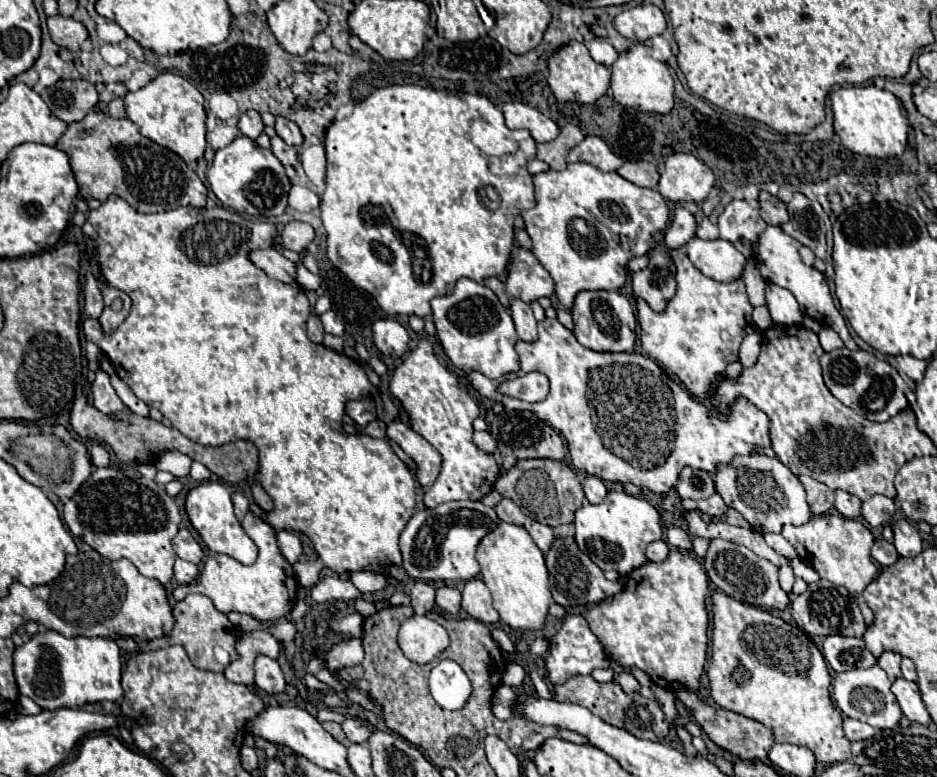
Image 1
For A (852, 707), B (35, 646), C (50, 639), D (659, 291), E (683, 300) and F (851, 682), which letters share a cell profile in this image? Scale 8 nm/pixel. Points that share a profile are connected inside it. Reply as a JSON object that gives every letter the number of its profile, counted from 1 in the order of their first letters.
{"A":1,"B":2,"C":2,"D":3,"E":4,"F":1}

